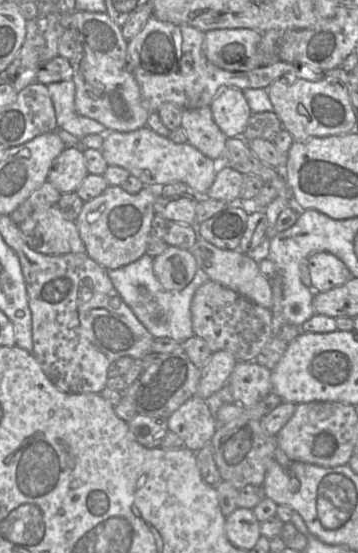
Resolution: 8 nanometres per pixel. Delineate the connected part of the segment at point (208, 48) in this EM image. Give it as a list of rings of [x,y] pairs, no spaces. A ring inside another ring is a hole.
[[[247,28],[215,29],[205,33],[203,52],[215,66],[231,72],[260,67],[258,45],[262,33]]]

